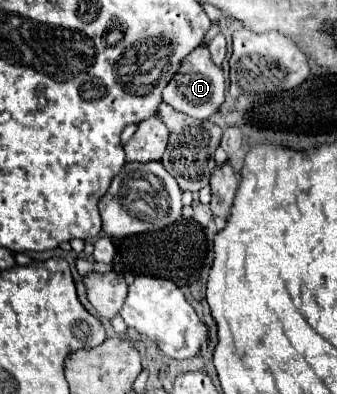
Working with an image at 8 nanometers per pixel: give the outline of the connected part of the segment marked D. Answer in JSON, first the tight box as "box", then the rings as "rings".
{"box":[163,46,225,120],"rings":[[[201,46],[183,60],[179,72],[167,84],[167,88],[163,92],[163,100],[169,106],[173,106],[175,110],[179,110],[191,118],[197,118],[197,120],[207,120],[211,114],[215,114],[219,110],[219,106],[225,100],[225,80],[223,80],[221,68],[211,62],[207,48]]]}

